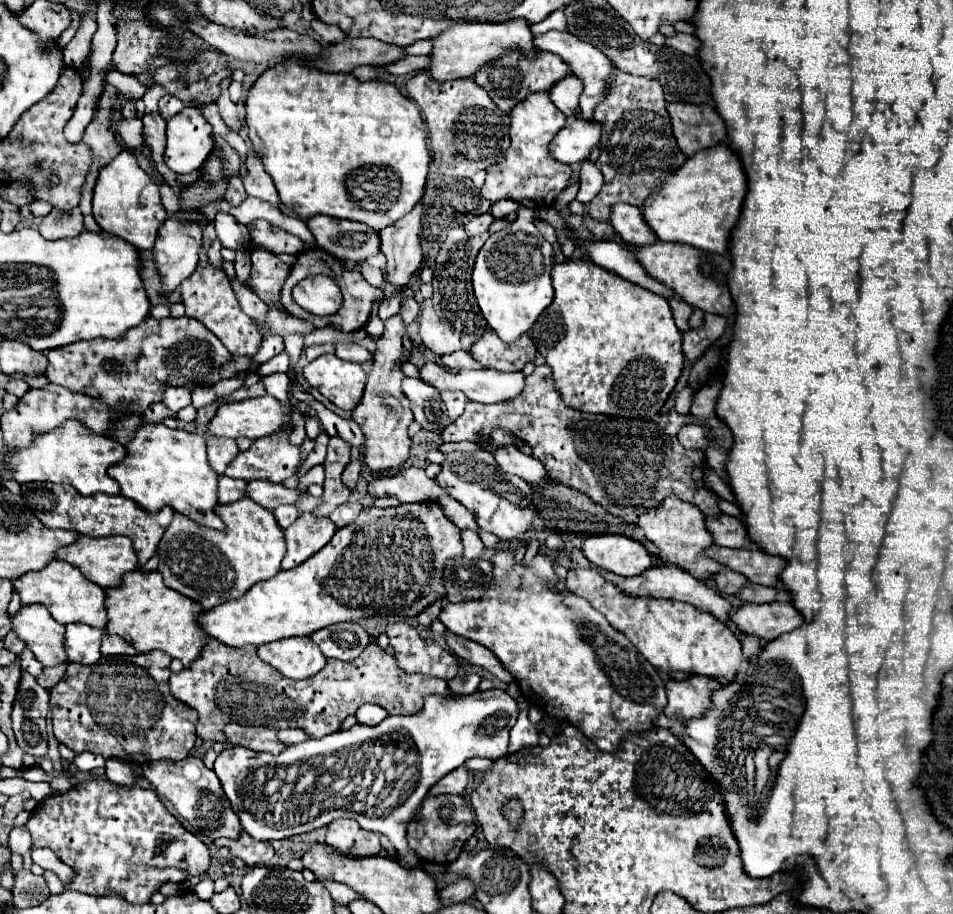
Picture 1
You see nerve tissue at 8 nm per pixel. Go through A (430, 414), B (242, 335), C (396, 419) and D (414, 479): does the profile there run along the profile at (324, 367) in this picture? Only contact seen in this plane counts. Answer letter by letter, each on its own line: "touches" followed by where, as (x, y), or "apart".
A: apart
B: apart
C: touches (362, 393)
D: apart

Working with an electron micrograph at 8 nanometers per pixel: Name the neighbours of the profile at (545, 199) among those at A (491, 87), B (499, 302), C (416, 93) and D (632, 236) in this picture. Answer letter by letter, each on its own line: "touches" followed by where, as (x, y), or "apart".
A: touches (525, 98)
B: touches (528, 207)
C: touches (508, 132)
D: apart

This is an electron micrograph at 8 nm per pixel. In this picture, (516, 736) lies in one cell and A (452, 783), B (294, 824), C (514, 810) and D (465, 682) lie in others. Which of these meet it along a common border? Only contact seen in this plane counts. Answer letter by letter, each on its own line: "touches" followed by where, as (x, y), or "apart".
A: apart
B: touches (513, 725)
C: apart
D: apart

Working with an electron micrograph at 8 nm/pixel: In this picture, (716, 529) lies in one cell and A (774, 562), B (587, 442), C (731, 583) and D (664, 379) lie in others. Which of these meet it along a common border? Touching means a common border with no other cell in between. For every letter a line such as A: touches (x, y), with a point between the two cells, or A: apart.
A: touches (733, 547)
B: touches (713, 515)
C: apart
D: apart

